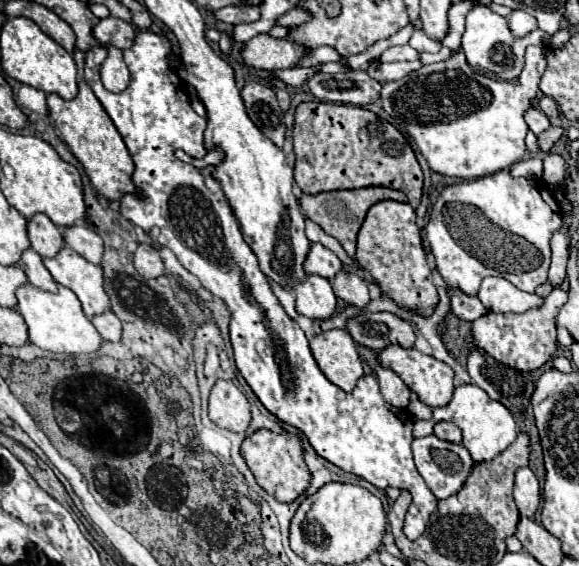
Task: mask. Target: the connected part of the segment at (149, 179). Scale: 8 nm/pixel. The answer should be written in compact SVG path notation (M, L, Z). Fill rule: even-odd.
M143 29L123 55L131 71L131 83L117 95L103 87L99 75L107 49L97 45L85 57L85 81L113 119L135 163L133 183L141 193L129 193L121 199L121 215L139 225L155 243L169 247L205 289L225 301L231 311L229 335L237 369L273 415L303 431L313 449L343 471L367 479L377 489L399 487L411 491L413 503L407 511L403 533L417 539L425 531L429 515L437 509L437 497L419 477L413 463L413 421L403 409L383 399L373 375L363 375L351 393L345 393L323 375L305 333L287 317L261 273L255 253L245 243L223 187L213 177L215 167L197 169L175 157L175 149L183 149L197 159L205 157L207 151L203 143L205 119L193 111L185 83L169 63L169 37Z

